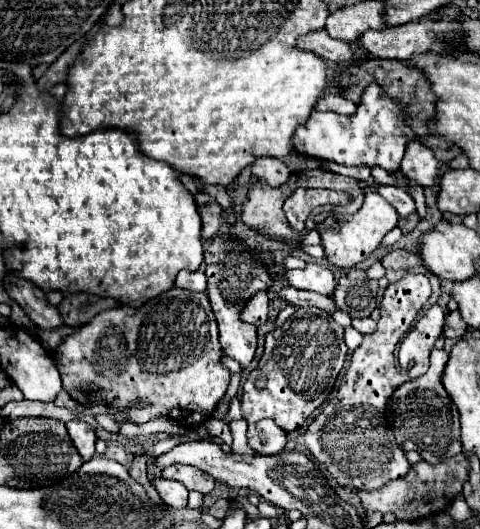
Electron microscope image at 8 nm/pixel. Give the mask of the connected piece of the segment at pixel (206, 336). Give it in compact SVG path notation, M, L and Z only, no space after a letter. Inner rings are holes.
M178 287L150 299L140 309L122 305L98 313L92 321L64 337L56 349L64 389L80 405L104 405L112 415L126 417L134 425L142 425L156 417L168 417L186 429L202 425L214 413L228 389L230 371L220 359L222 347L218 343L218 325L208 297ZM136 401L146 403L146 407L130 409Z

